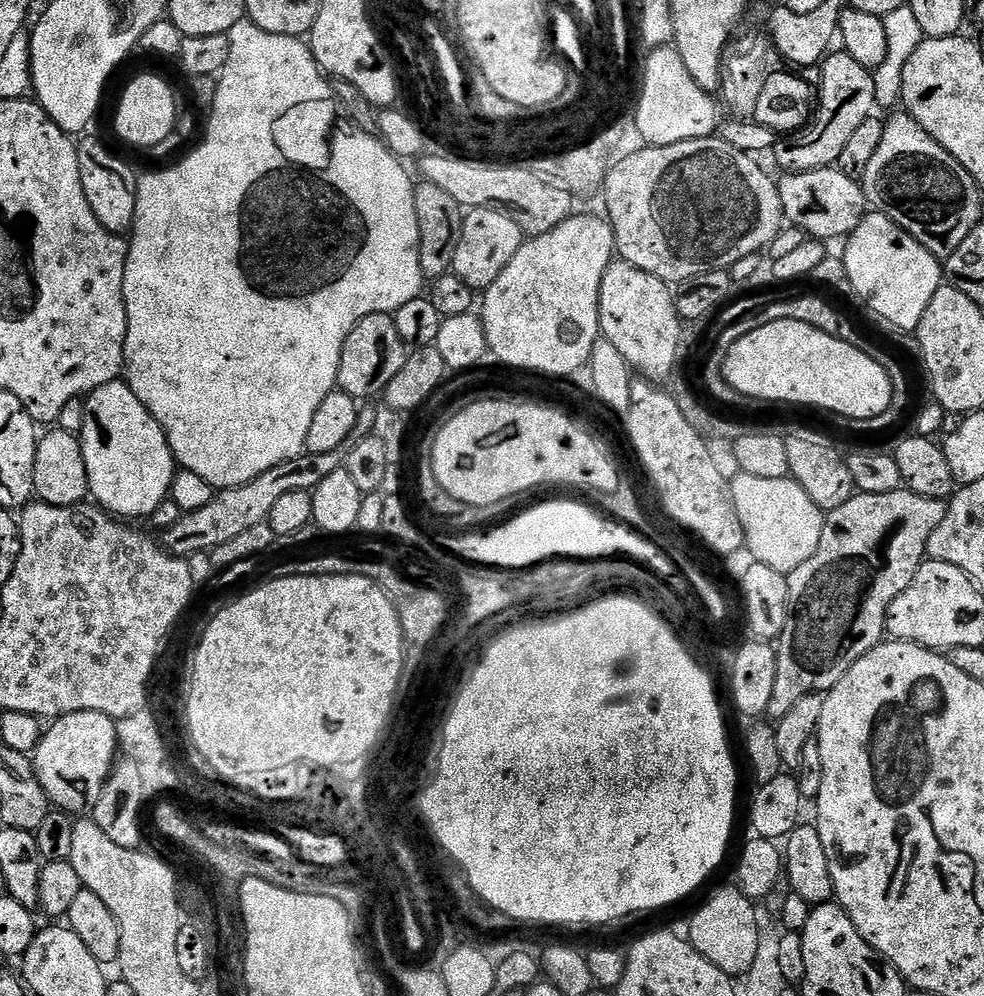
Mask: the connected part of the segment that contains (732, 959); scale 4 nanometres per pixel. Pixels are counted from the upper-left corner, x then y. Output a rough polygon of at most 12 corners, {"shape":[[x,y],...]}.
{"shape":[[739,887],[714,893],[686,939],[733,978],[758,956],[757,905]]}

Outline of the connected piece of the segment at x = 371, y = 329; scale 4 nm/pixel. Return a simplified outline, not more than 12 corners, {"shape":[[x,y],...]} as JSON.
{"shape":[[389,313],[350,330],[336,379],[357,402],[379,397],[406,366]]}

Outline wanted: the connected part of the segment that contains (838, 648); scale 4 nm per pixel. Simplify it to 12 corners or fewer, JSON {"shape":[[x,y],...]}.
{"shape":[[901,486],[825,515],[787,573],[767,715],[885,639],[948,500]]}

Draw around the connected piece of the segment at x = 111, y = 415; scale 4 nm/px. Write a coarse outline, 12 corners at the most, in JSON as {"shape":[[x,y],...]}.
{"shape":[[123,379],[83,403],[91,499],[150,518],[178,470]]}

